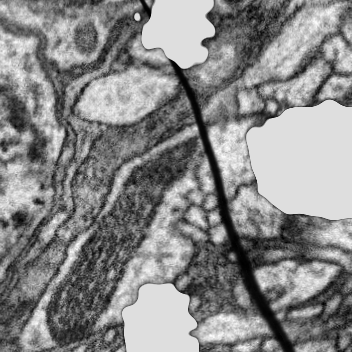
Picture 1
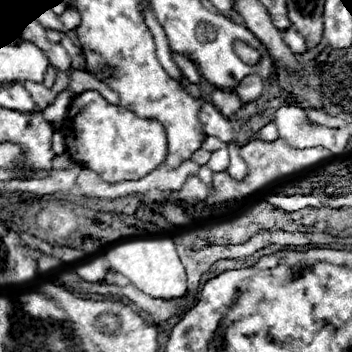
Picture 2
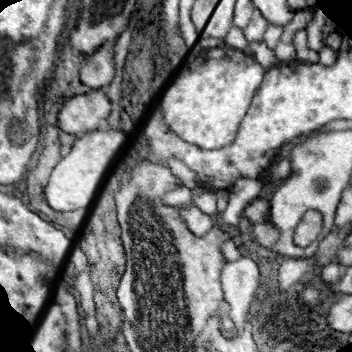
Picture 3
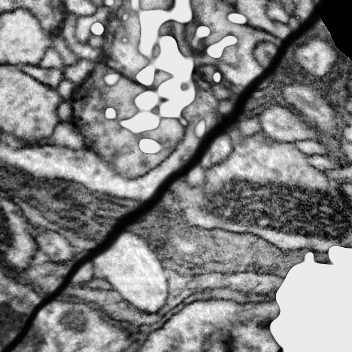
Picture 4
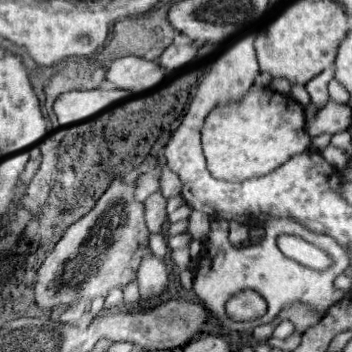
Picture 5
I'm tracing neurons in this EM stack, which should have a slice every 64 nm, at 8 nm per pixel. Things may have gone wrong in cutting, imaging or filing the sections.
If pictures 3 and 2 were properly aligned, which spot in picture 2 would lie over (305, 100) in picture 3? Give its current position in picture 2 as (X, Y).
(121, 45)

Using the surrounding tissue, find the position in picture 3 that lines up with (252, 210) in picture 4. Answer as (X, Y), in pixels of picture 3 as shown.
(147, 255)

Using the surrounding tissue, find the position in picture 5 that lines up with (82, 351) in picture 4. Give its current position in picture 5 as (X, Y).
(53, 31)

